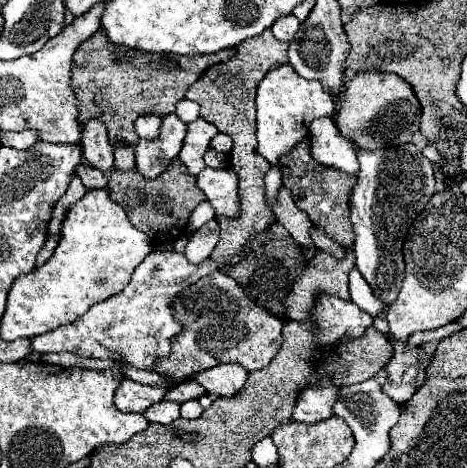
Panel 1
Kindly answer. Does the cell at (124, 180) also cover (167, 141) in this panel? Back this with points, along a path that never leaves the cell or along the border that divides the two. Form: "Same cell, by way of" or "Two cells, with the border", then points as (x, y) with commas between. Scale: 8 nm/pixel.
Two cells, with the border (136, 169), (143, 177), (153, 180), (160, 177), (161, 173), (164, 173), (169, 168), (172, 160), (178, 158)

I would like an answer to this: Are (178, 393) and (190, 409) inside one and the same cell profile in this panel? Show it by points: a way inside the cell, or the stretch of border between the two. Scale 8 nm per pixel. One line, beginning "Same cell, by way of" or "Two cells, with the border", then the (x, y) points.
Two cells, with the border (180, 404), (185, 403), (185, 401), (192, 401), (193, 399), (199, 400)

